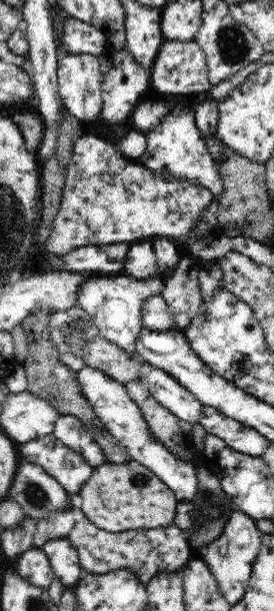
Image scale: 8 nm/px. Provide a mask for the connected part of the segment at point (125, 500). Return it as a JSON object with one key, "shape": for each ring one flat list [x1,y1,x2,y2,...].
{"shape":[[105,462,94,467,91,478,81,486,77,506,97,527,107,532,149,530,173,525,177,516,177,497,165,482,140,462]]}

